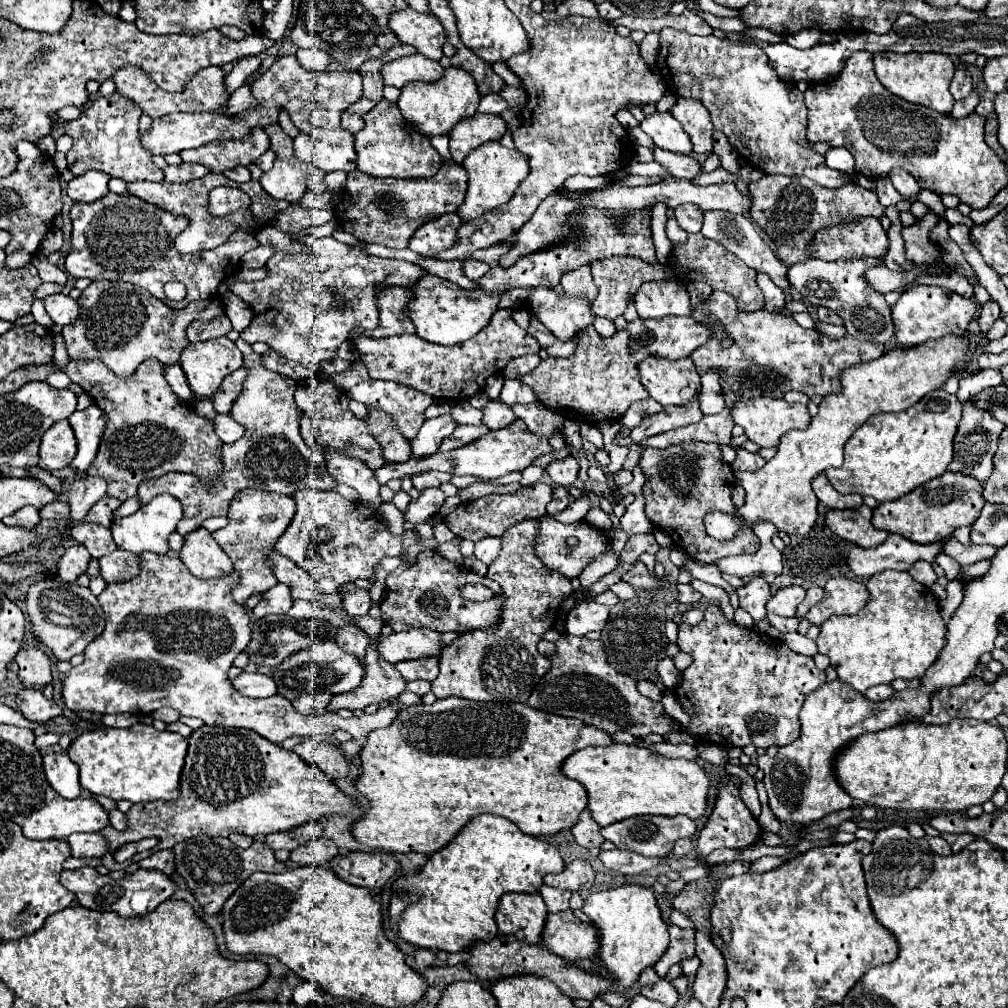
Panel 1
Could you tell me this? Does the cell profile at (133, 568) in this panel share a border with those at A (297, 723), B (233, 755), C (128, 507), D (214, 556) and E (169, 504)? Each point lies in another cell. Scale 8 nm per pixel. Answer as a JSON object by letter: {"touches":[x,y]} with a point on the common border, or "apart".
{"A":{"touches":[130,579]},"B":"apart","C":"apart","D":"apart","E":{"touches":[128,551]}}

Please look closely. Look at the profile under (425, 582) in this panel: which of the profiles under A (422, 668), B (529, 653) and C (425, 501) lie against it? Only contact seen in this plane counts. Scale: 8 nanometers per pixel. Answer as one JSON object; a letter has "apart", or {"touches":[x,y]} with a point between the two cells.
{"A":"apart","B":{"touches":[501,612]},"C":"apart"}

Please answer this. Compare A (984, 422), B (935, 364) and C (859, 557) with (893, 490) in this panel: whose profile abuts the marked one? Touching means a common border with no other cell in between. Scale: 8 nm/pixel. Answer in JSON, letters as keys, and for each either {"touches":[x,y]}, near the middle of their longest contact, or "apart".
{"A":{"touches":[953,437]},"B":{"touches":[871,418]},"C":"apart"}

